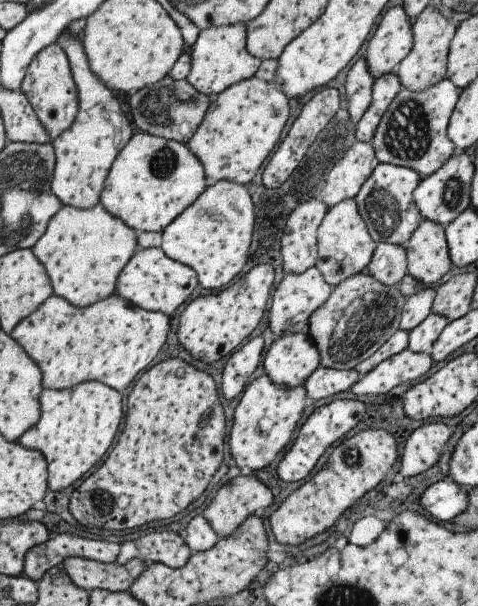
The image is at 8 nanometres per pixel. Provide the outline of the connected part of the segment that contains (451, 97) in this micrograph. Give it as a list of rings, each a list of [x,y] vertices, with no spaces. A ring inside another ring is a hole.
[[[447,78],[422,92],[402,87],[382,115],[375,135],[370,141],[377,161],[381,164],[414,169],[422,178],[433,175],[433,172],[457,152],[448,136],[448,121],[458,102],[460,92],[461,89]]]

